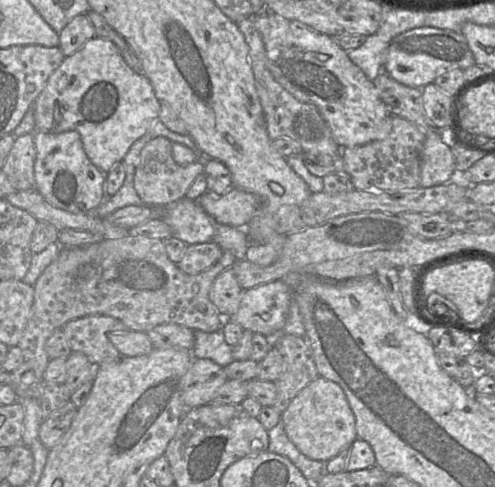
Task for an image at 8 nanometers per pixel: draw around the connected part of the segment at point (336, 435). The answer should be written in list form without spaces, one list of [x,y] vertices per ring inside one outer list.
[[[318,377],[303,388],[281,413],[281,422],[288,438],[310,459],[324,463],[358,439],[355,417],[343,389],[335,382]]]

